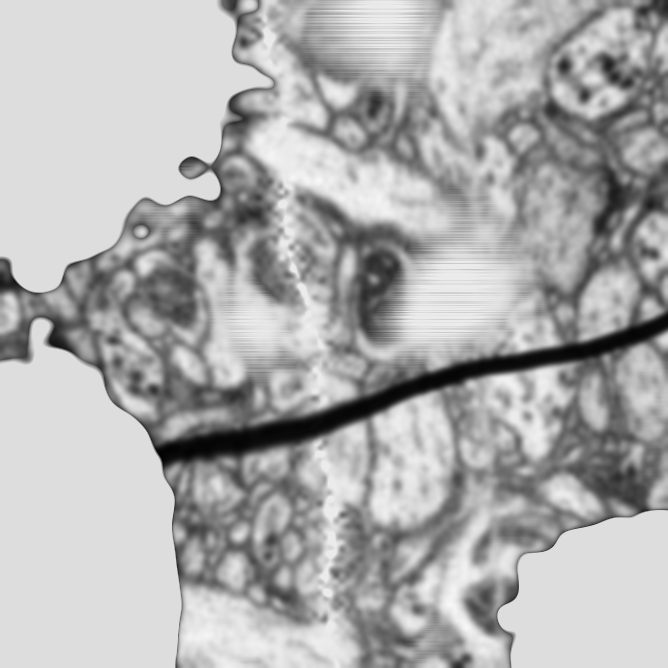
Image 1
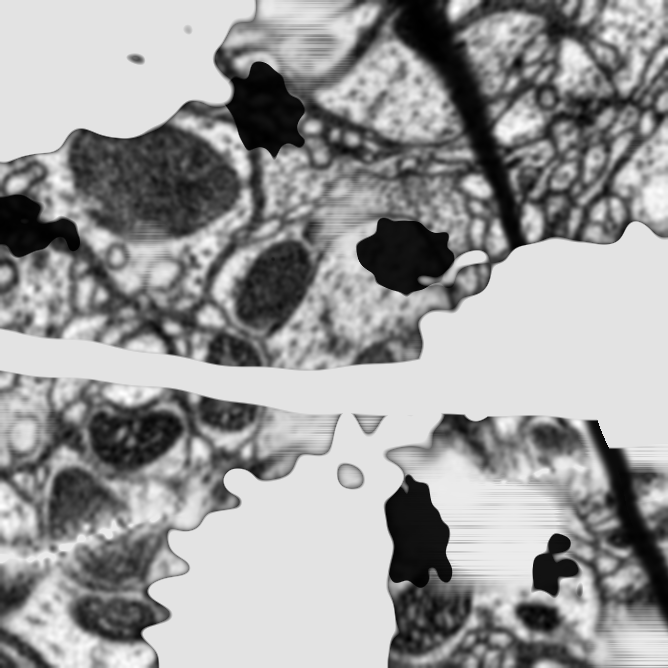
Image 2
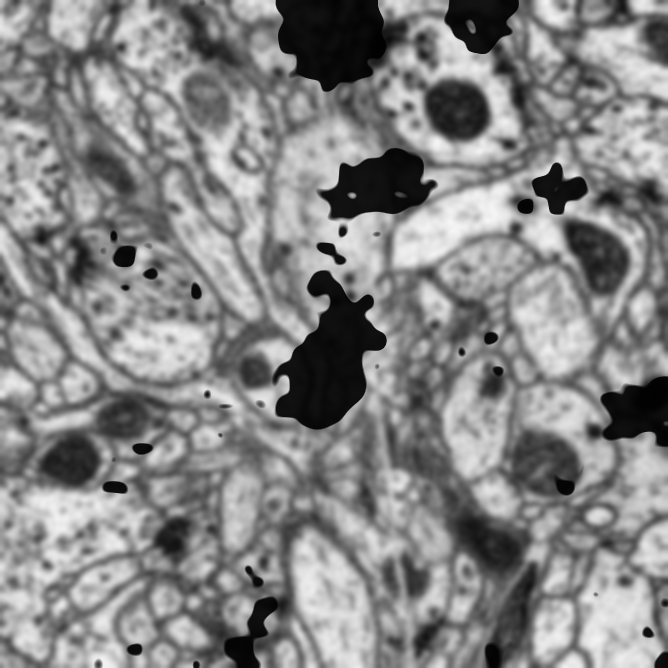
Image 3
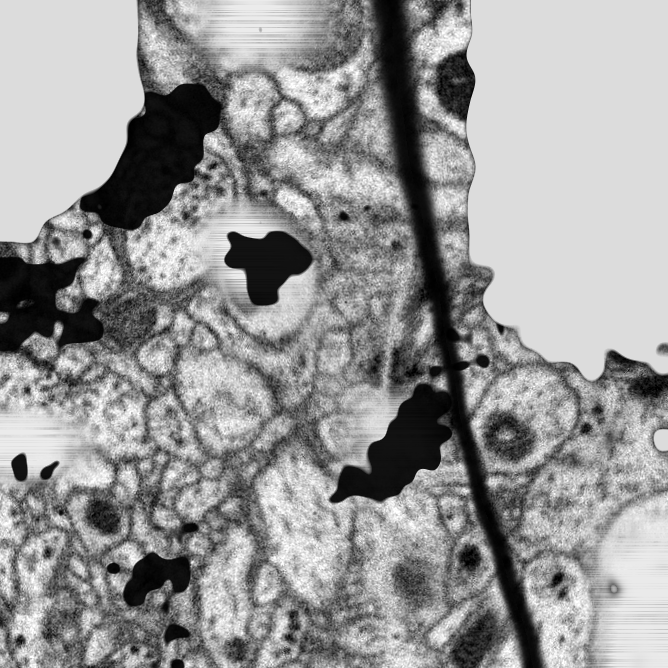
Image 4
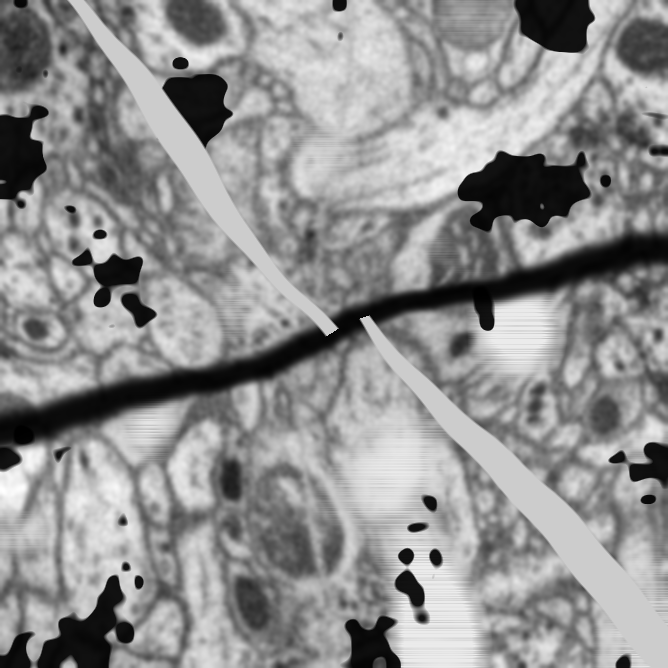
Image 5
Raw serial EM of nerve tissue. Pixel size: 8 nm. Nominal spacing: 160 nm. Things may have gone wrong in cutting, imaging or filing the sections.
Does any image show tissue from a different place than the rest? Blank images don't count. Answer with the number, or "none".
2

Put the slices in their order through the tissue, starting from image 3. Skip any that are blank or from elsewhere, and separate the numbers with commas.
3, 4, 5, 1

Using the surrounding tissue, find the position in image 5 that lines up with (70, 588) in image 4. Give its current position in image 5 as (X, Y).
(633, 500)

